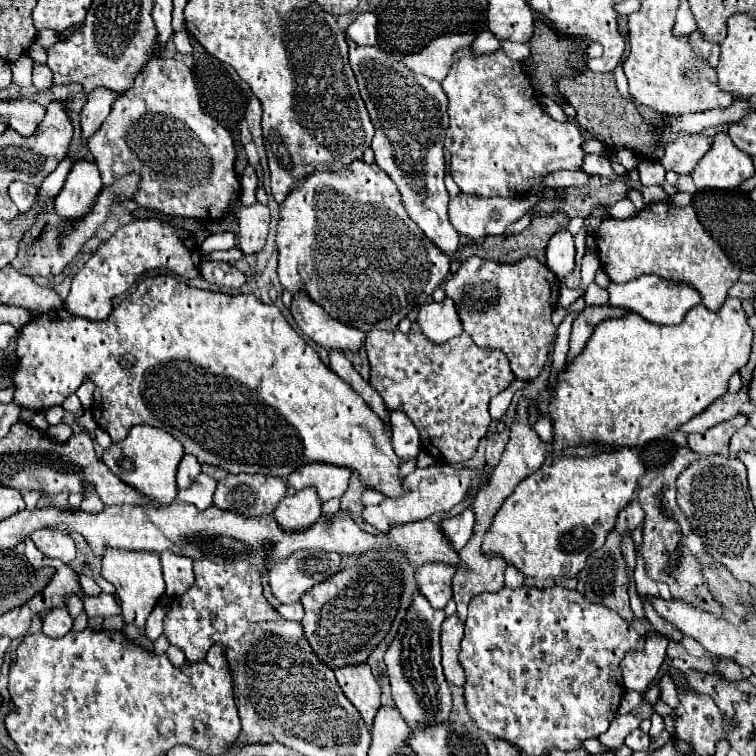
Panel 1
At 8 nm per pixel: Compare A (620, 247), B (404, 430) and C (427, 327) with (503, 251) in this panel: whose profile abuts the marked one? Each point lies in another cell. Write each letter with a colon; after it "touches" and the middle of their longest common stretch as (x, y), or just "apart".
A: apart
B: apart
C: apart

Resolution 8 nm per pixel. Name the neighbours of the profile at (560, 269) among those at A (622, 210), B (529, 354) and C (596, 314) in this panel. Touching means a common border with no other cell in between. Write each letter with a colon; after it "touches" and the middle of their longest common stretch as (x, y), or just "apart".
A: apart
B: touches (551, 270)
C: apart

